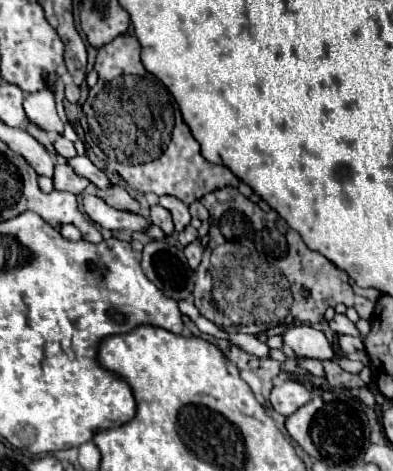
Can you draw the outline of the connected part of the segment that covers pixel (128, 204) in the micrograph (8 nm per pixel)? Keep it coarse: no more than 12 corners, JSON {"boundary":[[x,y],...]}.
{"boundary":[[111,185],[97,189],[97,195],[111,207],[129,213],[141,213],[135,201],[123,187]]}

